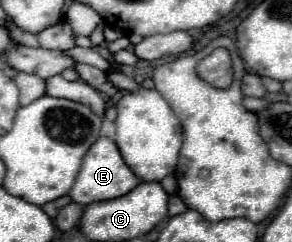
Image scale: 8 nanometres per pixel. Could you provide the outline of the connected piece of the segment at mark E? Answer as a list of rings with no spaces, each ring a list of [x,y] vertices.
[[[99,137],[97,143],[93,143],[93,147],[85,153],[81,171],[75,179],[75,185],[71,187],[69,195],[75,203],[89,205],[95,201],[107,201],[107,199],[117,199],[121,195],[127,195],[139,183],[141,183],[139,177],[135,177],[135,173],[125,165],[117,145],[109,137]]]

